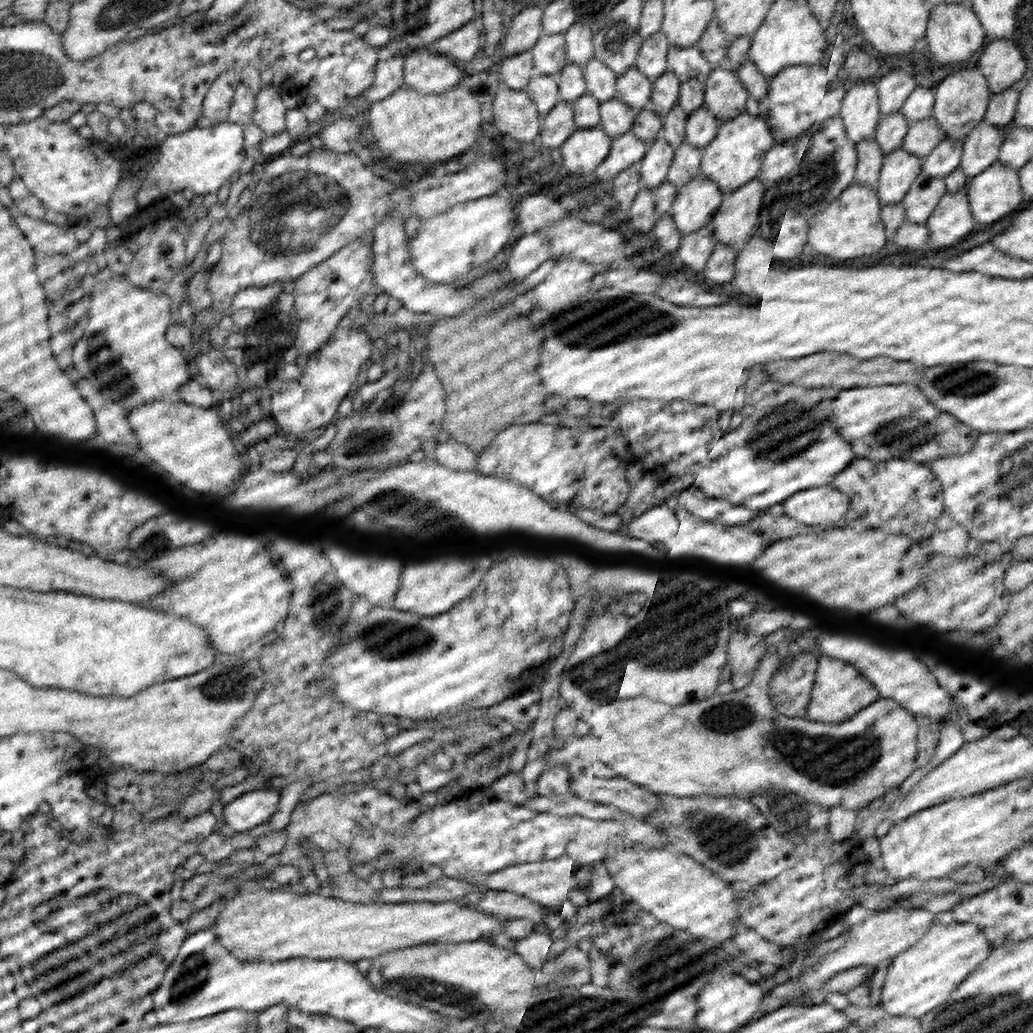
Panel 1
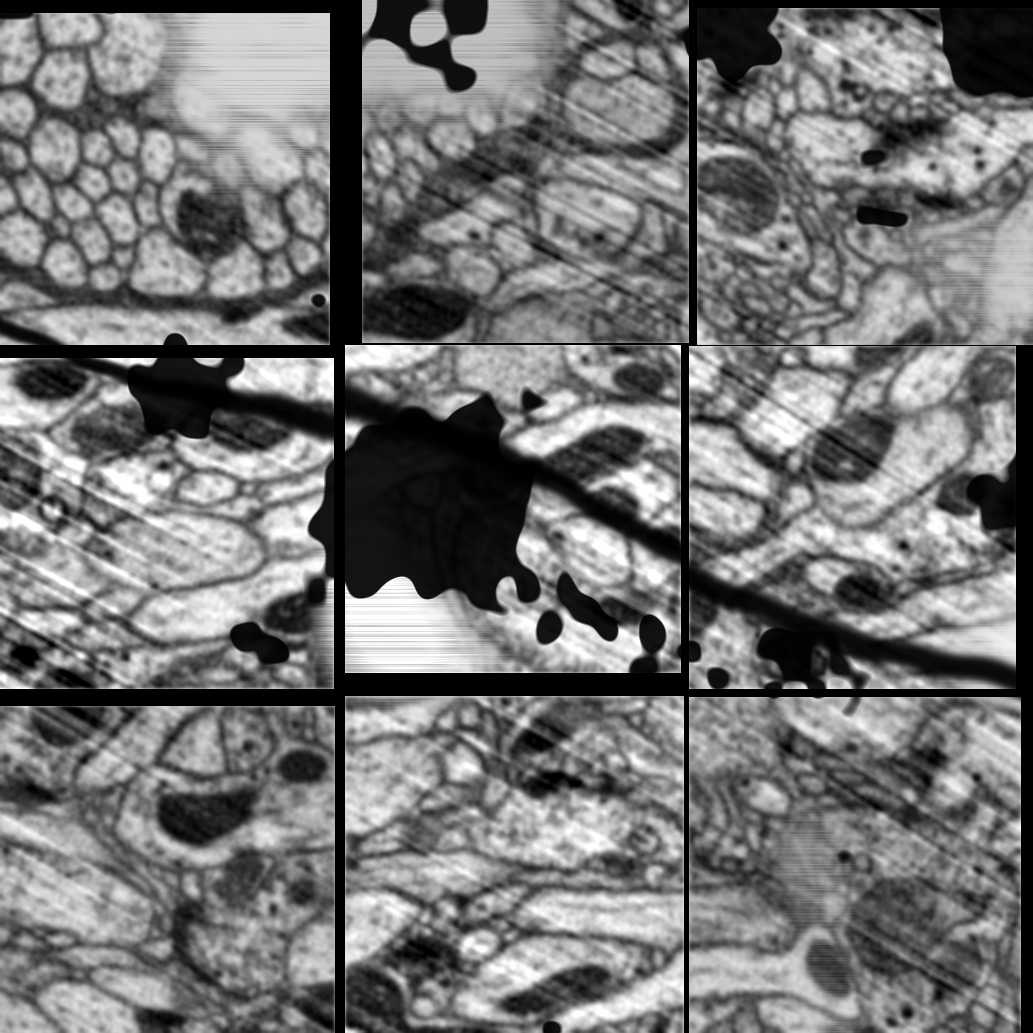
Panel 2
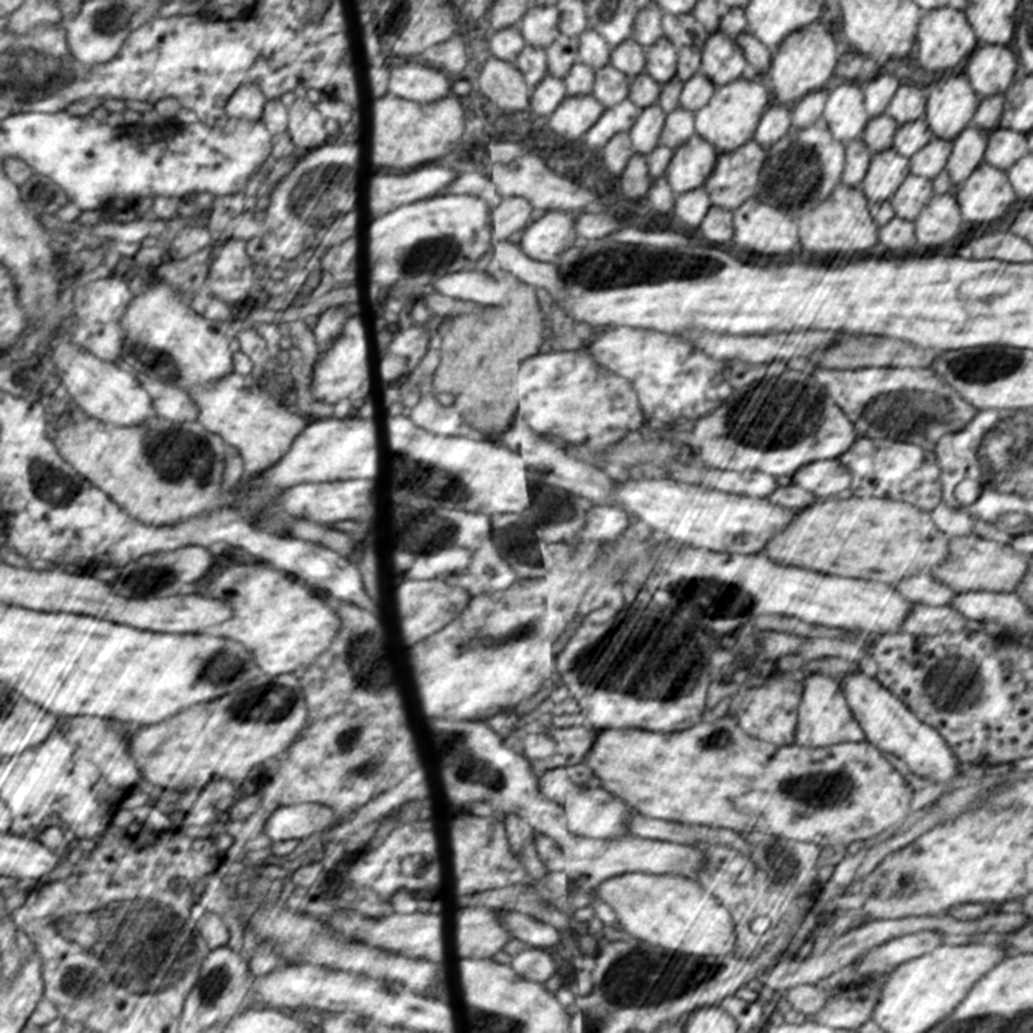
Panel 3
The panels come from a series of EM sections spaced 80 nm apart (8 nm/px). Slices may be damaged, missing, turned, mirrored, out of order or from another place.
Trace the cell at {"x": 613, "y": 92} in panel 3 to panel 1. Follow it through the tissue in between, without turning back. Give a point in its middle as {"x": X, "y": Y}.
{"x": 616, "y": 117}

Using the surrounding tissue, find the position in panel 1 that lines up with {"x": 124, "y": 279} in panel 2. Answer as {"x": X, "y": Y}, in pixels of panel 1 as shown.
{"x": 889, "y": 243}

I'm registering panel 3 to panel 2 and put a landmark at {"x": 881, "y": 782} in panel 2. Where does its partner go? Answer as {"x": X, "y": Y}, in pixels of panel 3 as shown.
{"x": 160, "y": 811}

